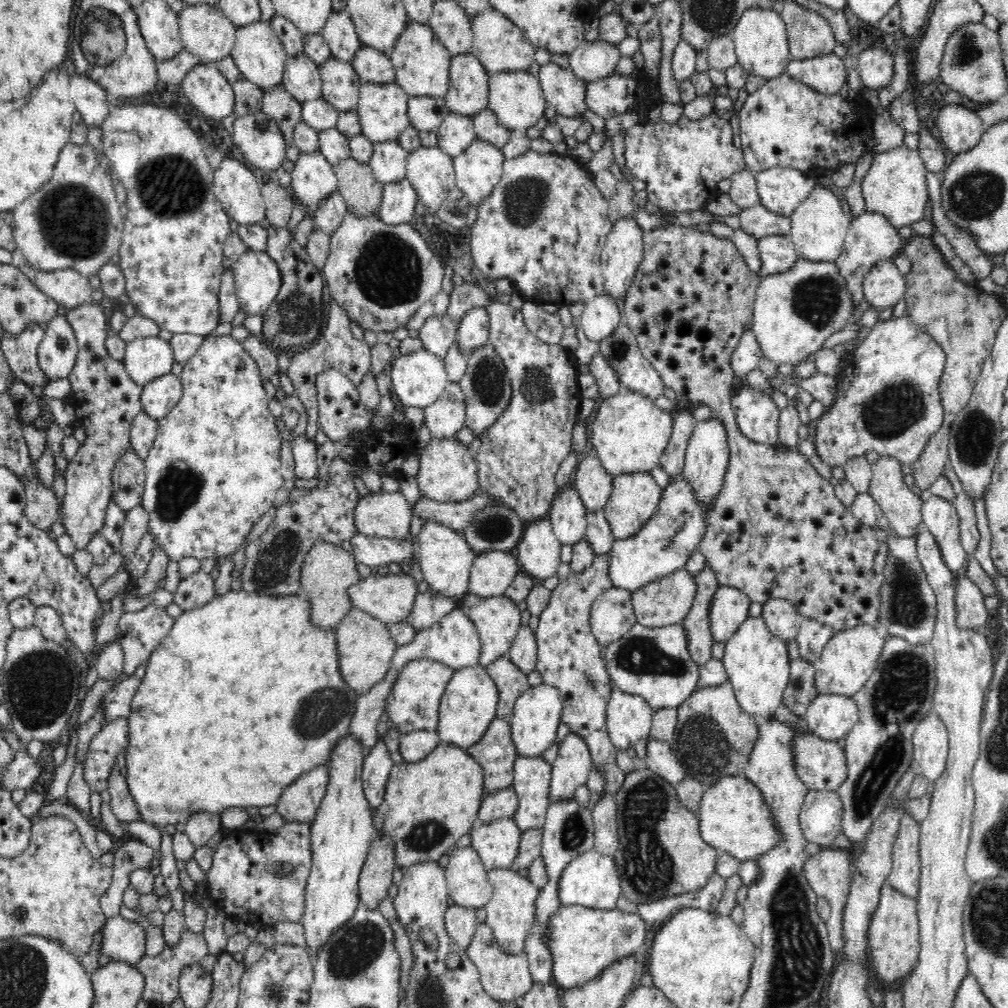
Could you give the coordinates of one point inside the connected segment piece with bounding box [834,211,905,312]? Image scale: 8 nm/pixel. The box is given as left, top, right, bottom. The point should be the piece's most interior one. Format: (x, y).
(870, 238)

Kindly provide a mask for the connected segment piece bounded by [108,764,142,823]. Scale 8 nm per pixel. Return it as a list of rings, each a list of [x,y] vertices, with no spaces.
[[[115,764],[110,772],[110,778],[108,778],[108,786],[110,797],[112,797],[109,804],[113,810],[113,817],[118,819],[120,823],[142,821],[138,805],[130,793],[128,783]]]

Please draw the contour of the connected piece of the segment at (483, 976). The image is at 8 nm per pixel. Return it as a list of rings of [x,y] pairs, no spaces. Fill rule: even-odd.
[[[485,922],[477,924],[476,932],[465,951],[470,960],[477,966],[484,991],[501,1004],[522,998],[534,983],[526,953],[508,954],[504,952],[504,949],[496,943],[492,928]]]

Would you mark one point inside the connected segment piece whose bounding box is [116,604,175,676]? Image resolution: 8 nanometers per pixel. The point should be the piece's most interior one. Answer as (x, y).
(139, 633)

